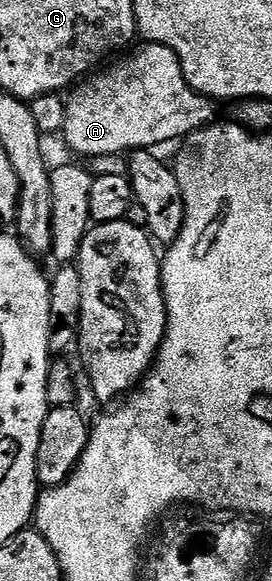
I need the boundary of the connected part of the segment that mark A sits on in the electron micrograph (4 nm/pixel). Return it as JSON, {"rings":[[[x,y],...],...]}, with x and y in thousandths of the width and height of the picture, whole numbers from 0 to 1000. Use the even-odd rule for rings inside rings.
{"rings":[[[585,74],[518,76],[522,81],[489,83],[463,98],[434,103],[382,122],[364,120],[349,129],[313,134],[290,141],[265,155],[257,167],[243,170],[239,208],[228,217],[224,234],[235,236],[246,250],[287,267],[324,270],[324,274],[349,274],[368,269],[404,269],[434,265],[467,265],[500,258],[540,258],[577,255],[574,250],[610,246],[632,239],[651,243],[680,241],[688,236],[713,231],[717,225],[735,225],[750,219],[768,219],[776,212],[790,210],[794,198],[787,198],[787,184],[794,184],[790,172],[776,170],[765,164],[743,164],[732,157],[710,157],[691,146],[691,139],[676,133],[676,119],[662,112],[662,98],[647,98],[647,91],[614,79],[588,77]]]}

